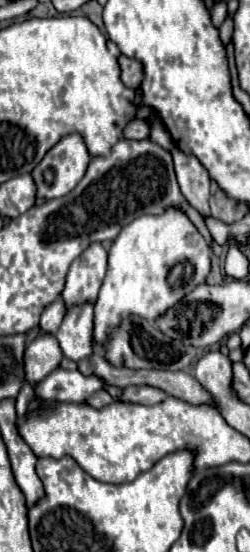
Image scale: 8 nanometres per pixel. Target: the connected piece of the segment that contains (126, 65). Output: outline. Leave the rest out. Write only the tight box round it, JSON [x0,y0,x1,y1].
[119,56,143,88]

